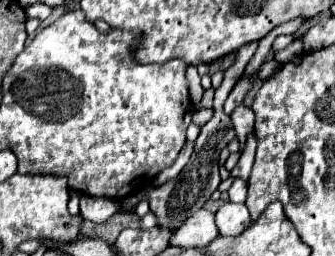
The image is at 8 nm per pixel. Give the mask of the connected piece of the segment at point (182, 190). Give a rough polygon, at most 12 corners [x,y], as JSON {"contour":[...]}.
{"contour":[[257,43],[241,47],[215,89],[215,115],[175,179],[131,194],[173,231],[219,187],[219,153],[235,139],[223,103]]}

